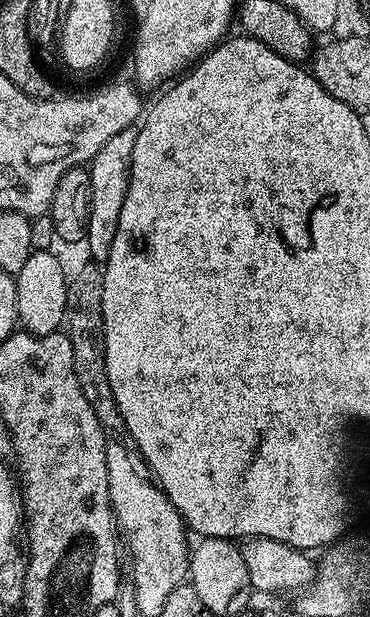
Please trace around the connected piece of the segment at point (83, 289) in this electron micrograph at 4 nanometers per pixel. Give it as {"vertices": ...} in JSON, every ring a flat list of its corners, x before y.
{"vertices":[[98,268,83,269,75,278,65,285,65,296,61,306,65,332,73,347,75,360,75,378,81,387,81,395,85,395,89,407,93,407,93,415,101,423,108,434,120,432,123,420,119,414,117,403,113,399,113,391,109,387,107,368,103,362,103,312,101,311,101,291,103,290,103,274]]}

